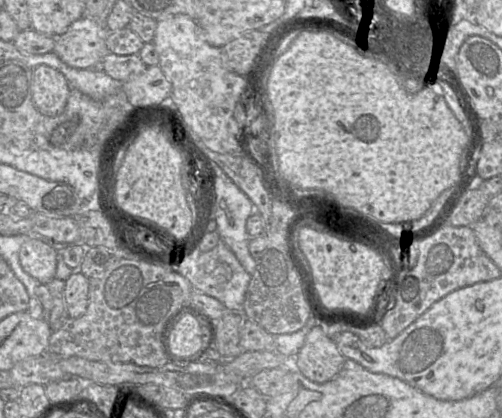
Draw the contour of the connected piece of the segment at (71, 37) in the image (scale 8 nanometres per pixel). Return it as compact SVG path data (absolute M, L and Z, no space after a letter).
M83 16L60 36L54 37L53 52L67 65L78 69L99 67L109 53L106 29L97 18Z

